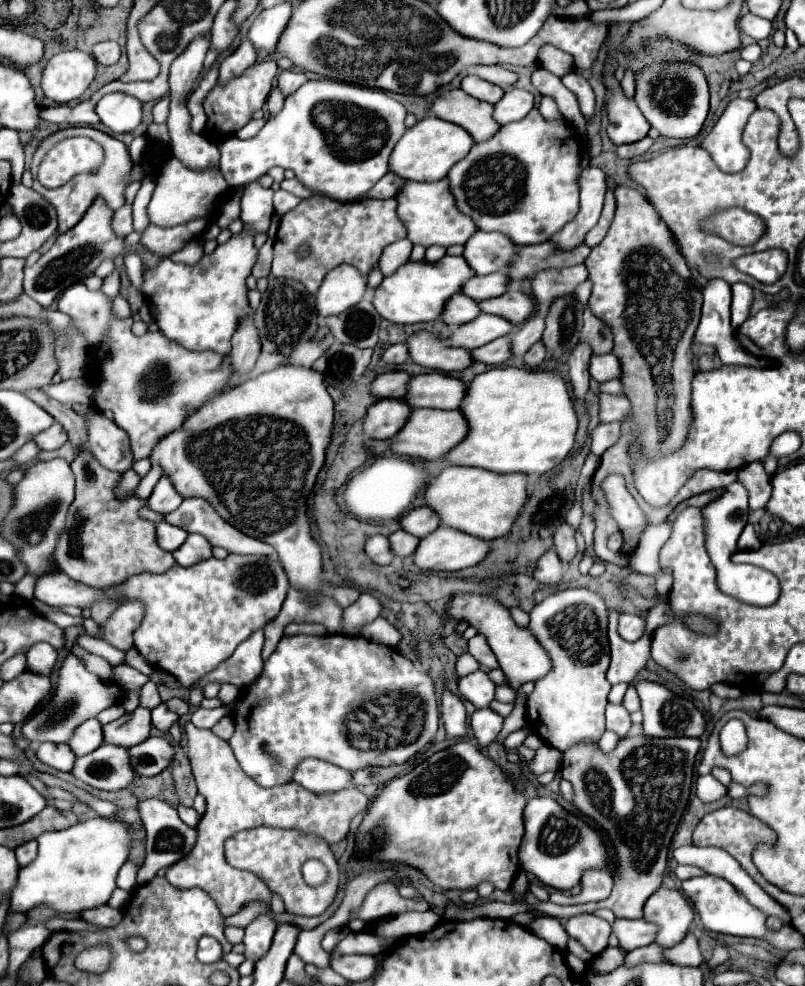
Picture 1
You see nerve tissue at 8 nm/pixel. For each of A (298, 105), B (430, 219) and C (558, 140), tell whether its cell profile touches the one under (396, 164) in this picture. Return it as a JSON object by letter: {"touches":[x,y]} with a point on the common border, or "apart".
{"A":{"touches":[392,150]},"B":{"touches":[426,181]},"C":{"touches":[460,159]}}

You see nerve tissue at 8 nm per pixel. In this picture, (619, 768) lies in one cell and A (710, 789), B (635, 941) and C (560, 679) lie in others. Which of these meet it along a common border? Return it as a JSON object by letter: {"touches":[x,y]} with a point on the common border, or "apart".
{"A":{"touches":[692,784]},"B":{"touches":[629,918]},"C":{"touches":[579,741]}}

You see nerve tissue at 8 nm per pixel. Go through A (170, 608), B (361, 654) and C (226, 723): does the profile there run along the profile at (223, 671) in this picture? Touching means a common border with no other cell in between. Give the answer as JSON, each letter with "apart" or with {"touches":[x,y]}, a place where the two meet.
{"A":{"touches":[226,658]},"B":{"touches":[257,677]},"C":"apart"}

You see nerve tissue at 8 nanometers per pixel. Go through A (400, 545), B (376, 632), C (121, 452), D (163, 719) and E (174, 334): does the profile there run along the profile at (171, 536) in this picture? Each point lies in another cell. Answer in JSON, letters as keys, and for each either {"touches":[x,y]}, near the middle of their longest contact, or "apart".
{"A":"apart","B":"apart","C":"apart","D":"apart","E":"apart"}

